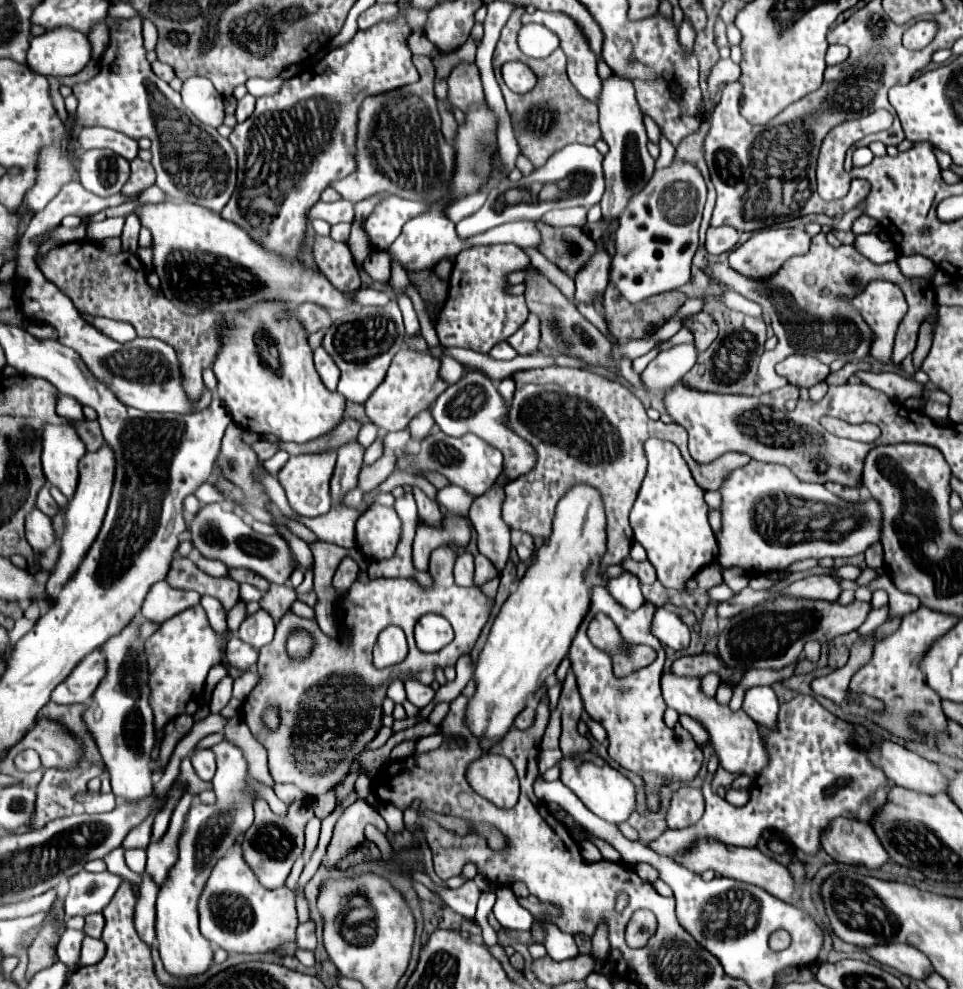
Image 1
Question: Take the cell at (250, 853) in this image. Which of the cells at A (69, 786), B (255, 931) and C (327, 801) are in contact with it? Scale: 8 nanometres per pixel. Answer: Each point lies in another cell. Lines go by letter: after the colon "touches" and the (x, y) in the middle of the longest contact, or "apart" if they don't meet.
A: apart
B: touches (255, 873)
C: touches (312, 809)

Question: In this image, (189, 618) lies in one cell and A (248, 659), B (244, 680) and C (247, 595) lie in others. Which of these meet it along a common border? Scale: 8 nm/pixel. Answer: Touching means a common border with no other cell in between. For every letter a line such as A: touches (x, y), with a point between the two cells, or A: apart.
A: touches (225, 644)
B: apart
C: apart

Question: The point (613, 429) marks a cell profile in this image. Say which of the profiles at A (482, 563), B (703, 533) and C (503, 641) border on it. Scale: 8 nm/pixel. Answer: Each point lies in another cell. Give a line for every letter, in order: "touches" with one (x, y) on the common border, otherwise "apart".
A: apart
B: touches (646, 471)
C: touches (604, 513)

